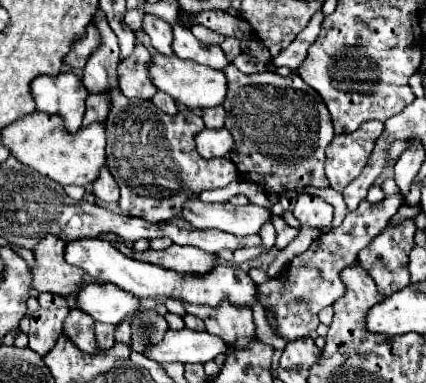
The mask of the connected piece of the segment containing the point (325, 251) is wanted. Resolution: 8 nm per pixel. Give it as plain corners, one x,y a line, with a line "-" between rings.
402,193
390,195
380,203
362,201
356,211
346,215
340,227
312,241
312,245
304,253
294,257
290,265
278,277
258,285
258,291
260,291
258,301
276,313
282,337
294,341
294,339
310,335
310,331
314,331
320,325
318,321
320,309
334,305
334,301
338,301
346,293
346,287
342,285
342,279
340,279
340,271
356,263
358,251
364,245
368,245
386,227
390,217
396,215
396,211
402,205
404,205

